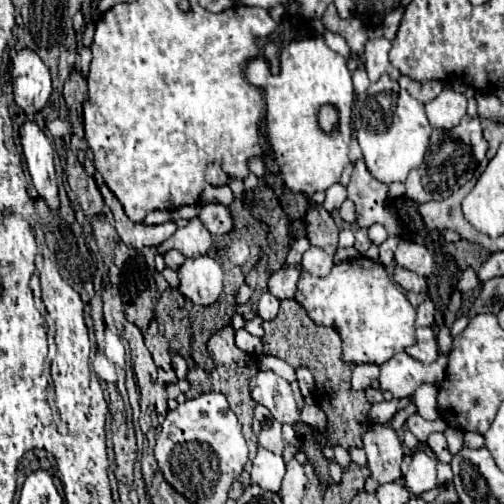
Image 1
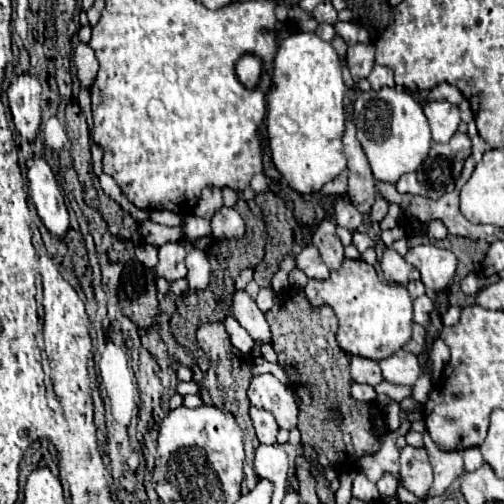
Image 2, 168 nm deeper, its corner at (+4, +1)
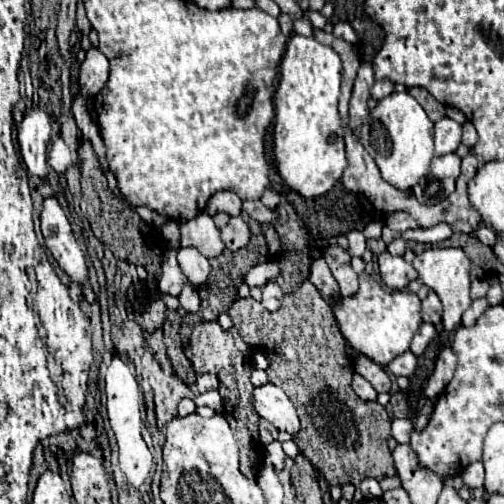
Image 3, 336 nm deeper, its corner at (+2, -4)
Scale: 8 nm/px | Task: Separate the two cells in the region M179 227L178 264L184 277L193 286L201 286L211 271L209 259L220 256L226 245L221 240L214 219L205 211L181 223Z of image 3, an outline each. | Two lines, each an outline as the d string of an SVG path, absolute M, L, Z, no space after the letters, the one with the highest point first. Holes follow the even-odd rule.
M205 211L200 212L192 220L181 223L179 227L180 248L196 248L206 259L220 256L226 249L219 228L216 227L212 216Z
M179 248L177 250L177 260L184 274L184 277L193 286L201 286L207 281L211 271L209 259L196 248Z

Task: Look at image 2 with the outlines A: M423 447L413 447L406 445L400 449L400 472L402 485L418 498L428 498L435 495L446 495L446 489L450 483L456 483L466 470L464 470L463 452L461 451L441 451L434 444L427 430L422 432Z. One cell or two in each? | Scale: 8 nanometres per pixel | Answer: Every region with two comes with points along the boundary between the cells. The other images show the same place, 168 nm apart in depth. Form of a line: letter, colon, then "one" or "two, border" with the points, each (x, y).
A: two, border (422, 448), (428, 455), (432, 469), (432, 483), (429, 488), (429, 495)

